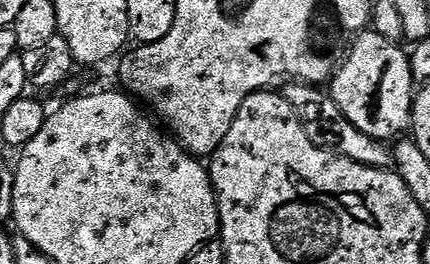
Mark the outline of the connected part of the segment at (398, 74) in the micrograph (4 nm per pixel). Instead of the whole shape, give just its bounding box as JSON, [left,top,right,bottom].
[328,28,414,139]

